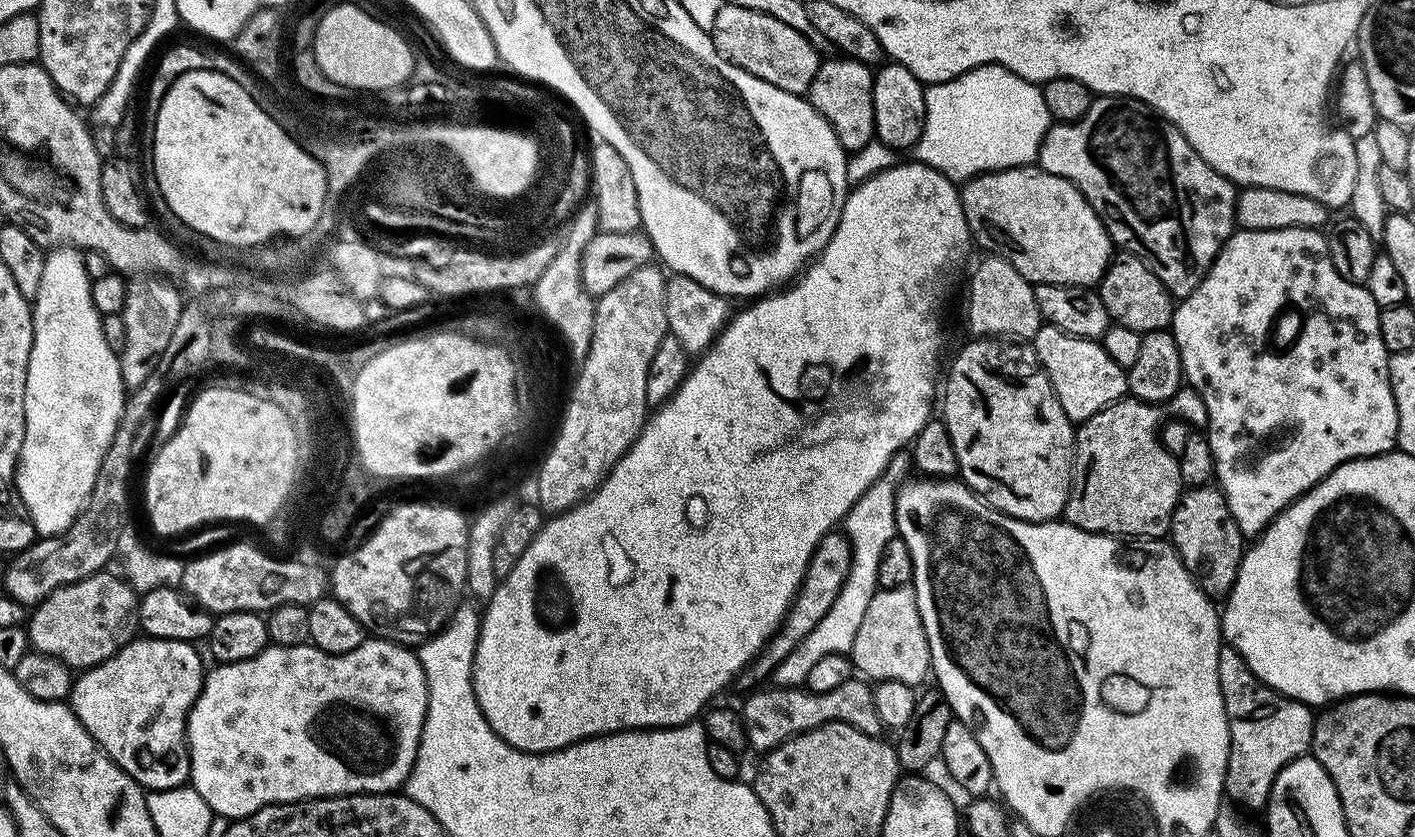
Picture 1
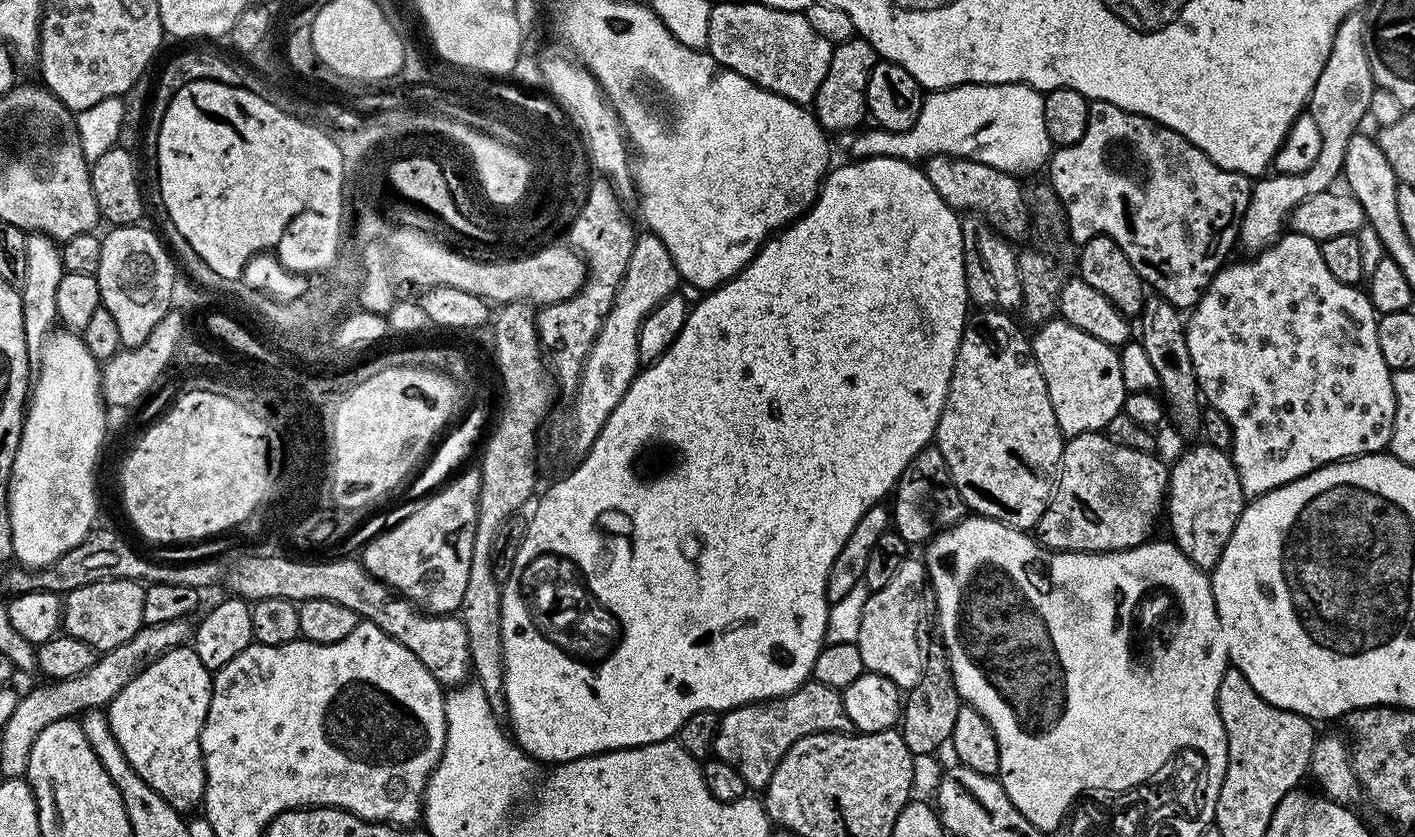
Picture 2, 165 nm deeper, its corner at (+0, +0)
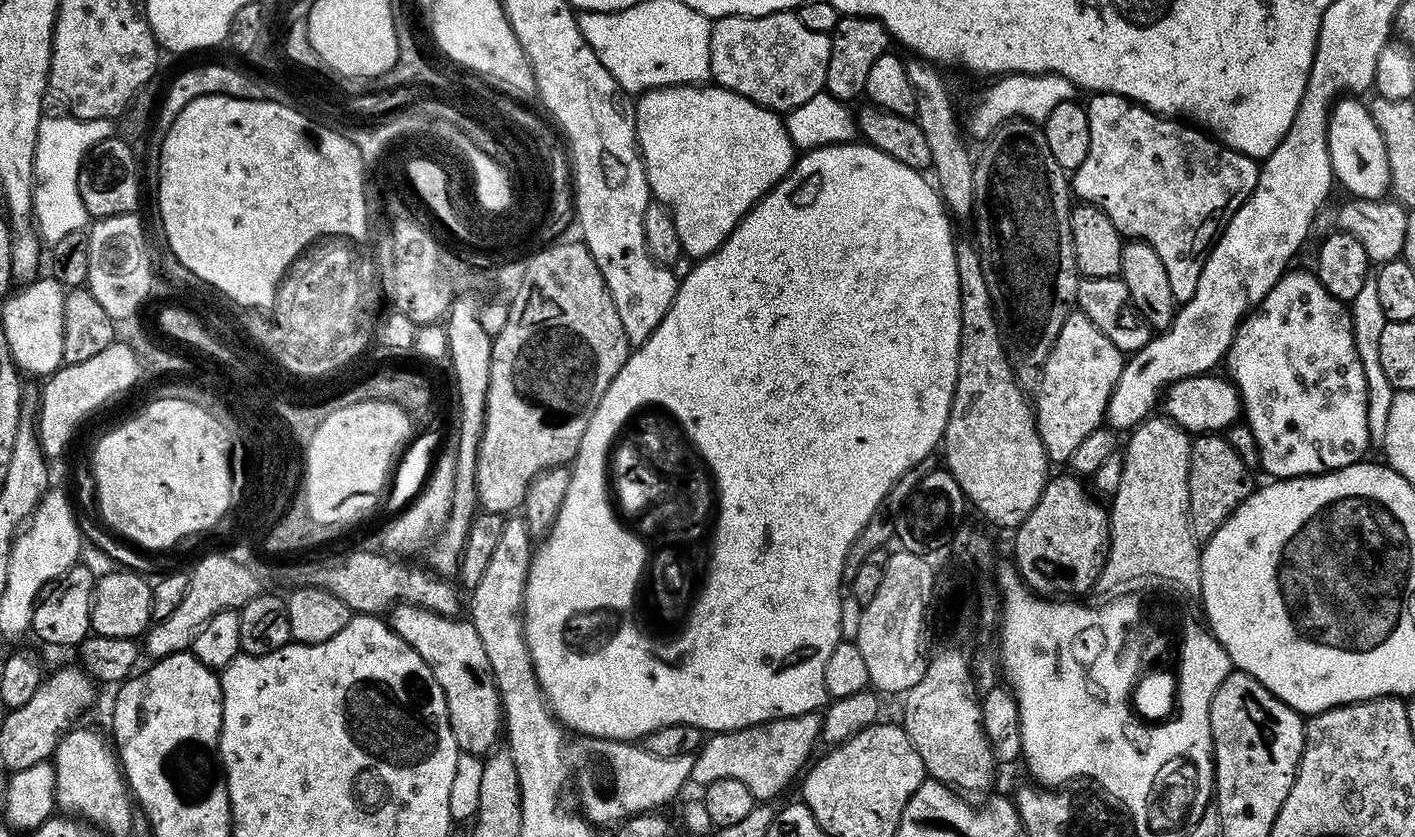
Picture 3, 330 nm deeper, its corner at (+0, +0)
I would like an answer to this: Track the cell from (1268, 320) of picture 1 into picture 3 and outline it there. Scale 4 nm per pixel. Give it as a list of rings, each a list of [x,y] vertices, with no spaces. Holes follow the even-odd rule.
[[[1289,270],[1281,276],[1280,281],[1273,286],[1270,294],[1262,298],[1258,307],[1253,308],[1244,321],[1236,328],[1232,336],[1232,344],[1226,357],[1227,375],[1240,392],[1242,416],[1248,419],[1248,428],[1256,439],[1256,452],[1260,455],[1260,464],[1269,472],[1269,477],[1278,480],[1292,480],[1296,476],[1319,476],[1322,472],[1337,472],[1351,464],[1361,463],[1365,459],[1364,451],[1370,447],[1367,424],[1367,384],[1363,373],[1362,362],[1359,361],[1358,350],[1355,349],[1354,330],[1349,305],[1345,301],[1332,297],[1319,281],[1315,271],[1295,272]]]

